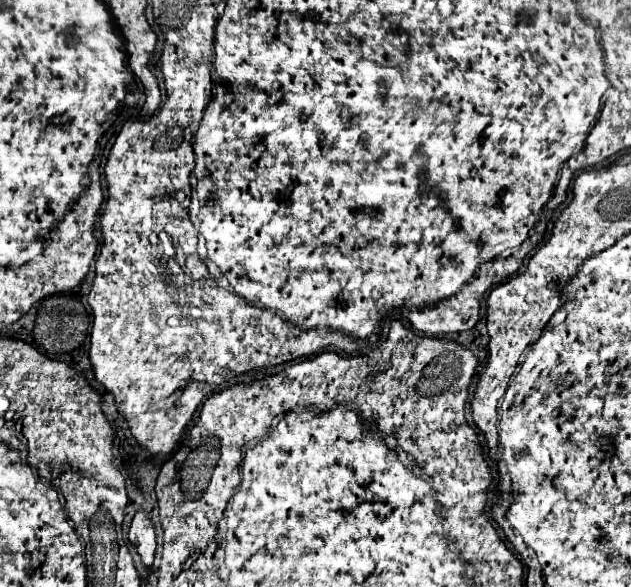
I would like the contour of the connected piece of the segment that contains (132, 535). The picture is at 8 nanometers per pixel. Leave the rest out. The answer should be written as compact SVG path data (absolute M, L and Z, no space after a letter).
M138 511L136 517L132 519L132 525L128 531L128 541L136 547L138 555L142 557L142 563L146 567L152 567L154 551L156 551L156 533L154 533L152 521L148 519L146 513Z

